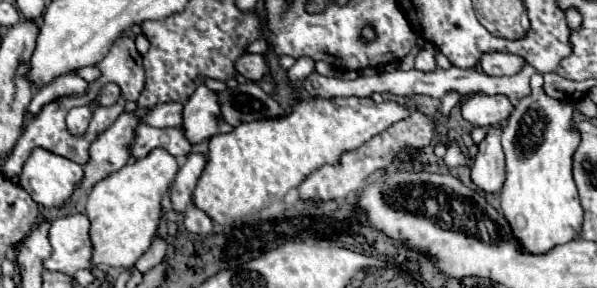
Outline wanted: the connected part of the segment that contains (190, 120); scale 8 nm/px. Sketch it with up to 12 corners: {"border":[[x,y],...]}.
{"border":[[200,85],[184,105],[190,143],[228,133],[218,125],[218,93]]}

